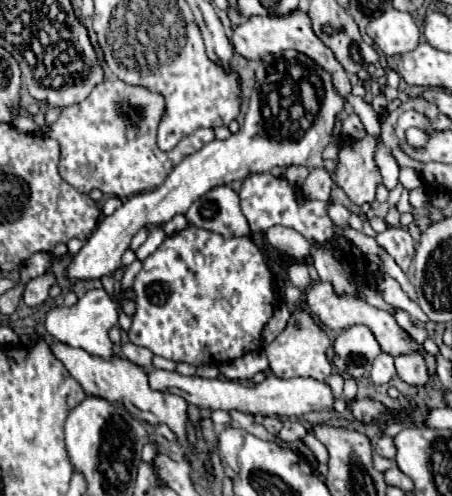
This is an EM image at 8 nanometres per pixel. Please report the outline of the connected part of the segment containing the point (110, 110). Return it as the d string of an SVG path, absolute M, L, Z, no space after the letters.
M107 78L97 84L83 102L65 108L51 126L49 136L61 146L61 178L79 192L97 188L103 194L117 198L155 190L163 184L175 164L215 138L211 128L199 128L195 134L183 138L177 148L169 152L159 150L155 136L165 110L165 98L145 86L131 86L119 78Z

